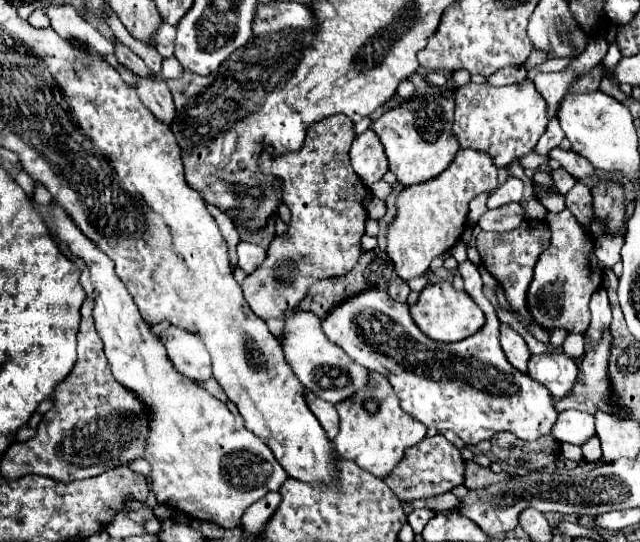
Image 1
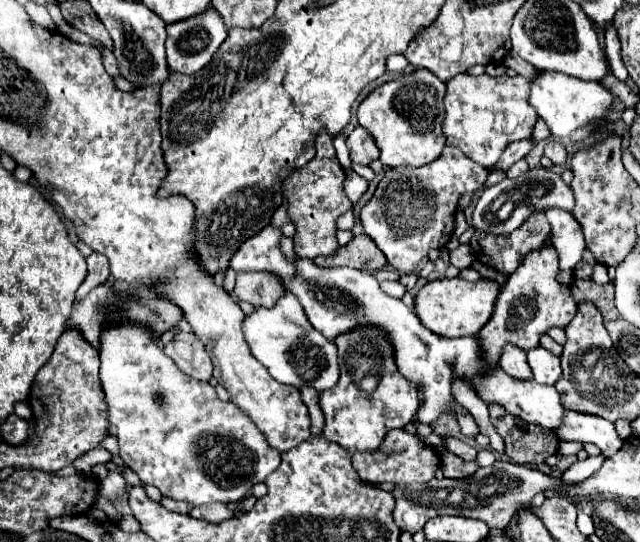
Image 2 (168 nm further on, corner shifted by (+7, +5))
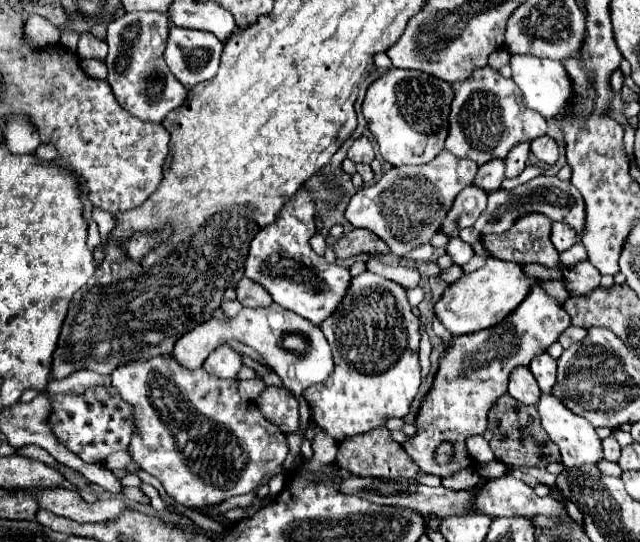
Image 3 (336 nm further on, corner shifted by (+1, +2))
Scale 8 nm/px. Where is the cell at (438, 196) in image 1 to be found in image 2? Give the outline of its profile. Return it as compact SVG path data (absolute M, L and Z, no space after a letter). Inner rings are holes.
M445 146L443 154L427 166L387 170L373 198L359 214L361 224L399 274L413 272L413 268L427 258L429 250L447 246L455 230L459 198L467 192L483 190L487 176L489 170L461 154L455 146Z

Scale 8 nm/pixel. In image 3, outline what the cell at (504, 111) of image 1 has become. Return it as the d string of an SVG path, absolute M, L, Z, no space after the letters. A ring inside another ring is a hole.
M489 65L475 69L467 81L453 83L453 91L455 99L451 103L445 149L455 157L467 157L477 165L491 159L503 159L515 145L533 141L547 129L547 121L533 109L527 109L527 103L523 101L515 83L501 77L499 71Z

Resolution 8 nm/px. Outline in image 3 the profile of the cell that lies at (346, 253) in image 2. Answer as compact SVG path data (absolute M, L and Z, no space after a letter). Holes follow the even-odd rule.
M353 229L353 231L345 233L341 239L335 241L333 249L339 259L355 257L359 253L375 253L375 251L389 253L387 243L379 241L379 237L375 237L375 233L371 233L367 229Z

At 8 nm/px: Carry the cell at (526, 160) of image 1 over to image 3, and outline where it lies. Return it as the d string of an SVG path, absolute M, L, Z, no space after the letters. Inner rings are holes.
M465 187L453 201L445 219L441 221L441 229L445 235L455 235L455 231L463 227L471 227L477 217L487 207L487 193L477 187Z

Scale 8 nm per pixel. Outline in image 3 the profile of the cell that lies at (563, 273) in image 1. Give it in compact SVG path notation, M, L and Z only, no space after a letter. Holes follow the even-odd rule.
M535 287L527 299L499 325L453 337L439 357L439 369L435 373L433 385L417 411L415 427L419 433L401 443L403 449L407 449L407 455L415 459L415 465L419 465L423 473L437 477L447 477L461 469L473 467L473 459L467 453L465 441L467 437L483 435L487 429L487 413L491 405L503 393L507 393L511 371L519 365L529 365L529 361L555 343L569 325L571 321L565 309L553 297L547 297L541 287ZM443 441L453 443L455 457L447 465L437 465L433 461L433 451Z

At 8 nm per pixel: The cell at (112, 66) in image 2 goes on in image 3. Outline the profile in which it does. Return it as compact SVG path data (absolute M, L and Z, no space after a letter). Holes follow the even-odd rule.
M83 33L79 37L79 57L89 57L89 59L105 59L107 55L107 43L93 37L91 33Z

